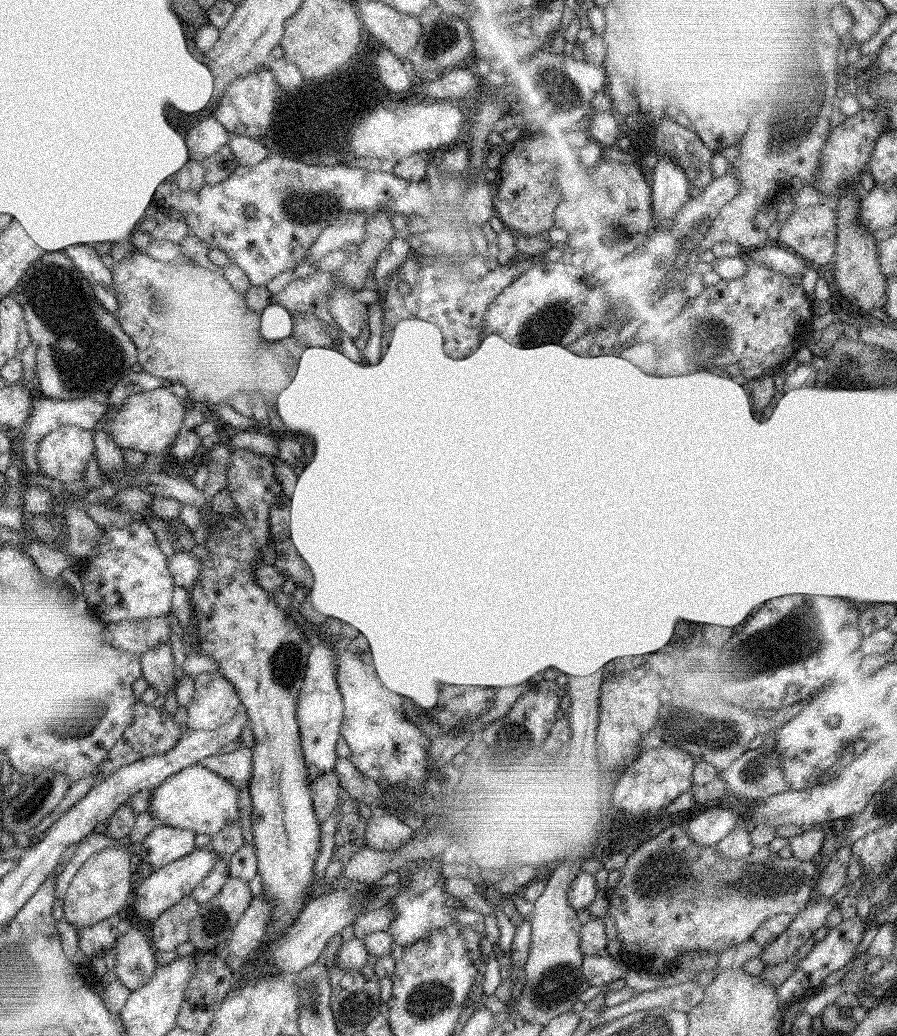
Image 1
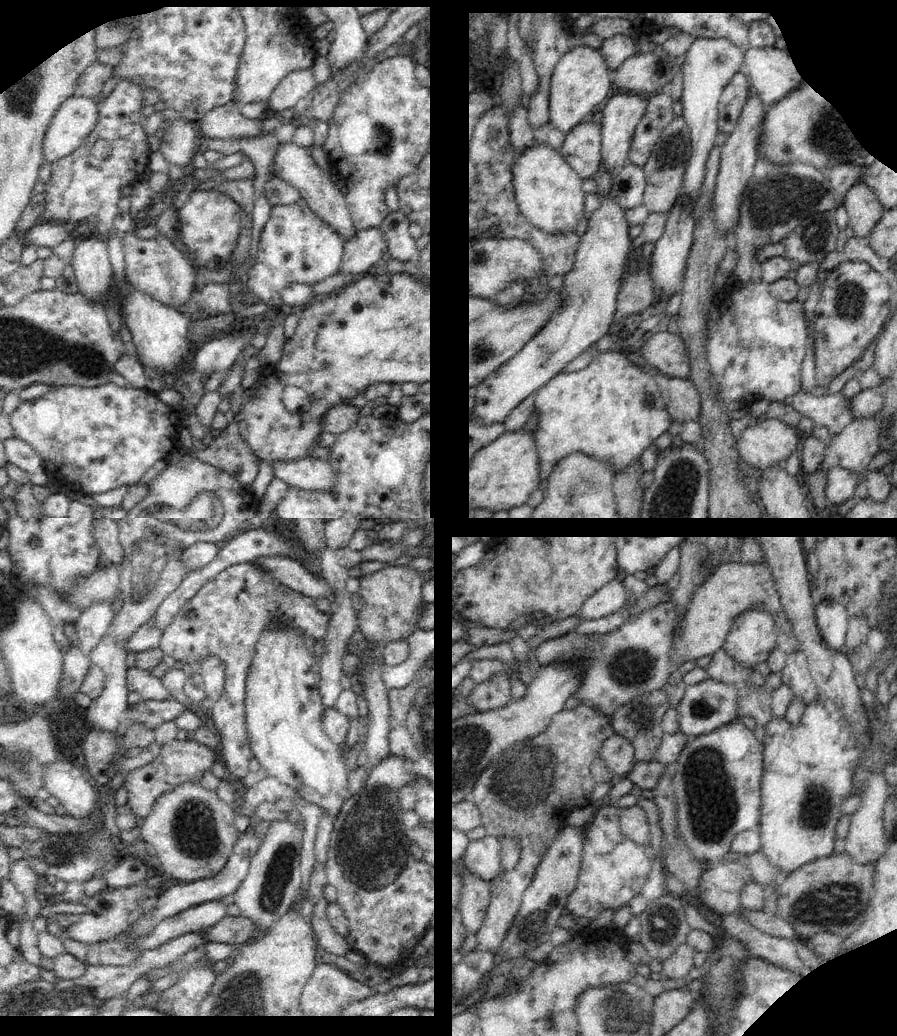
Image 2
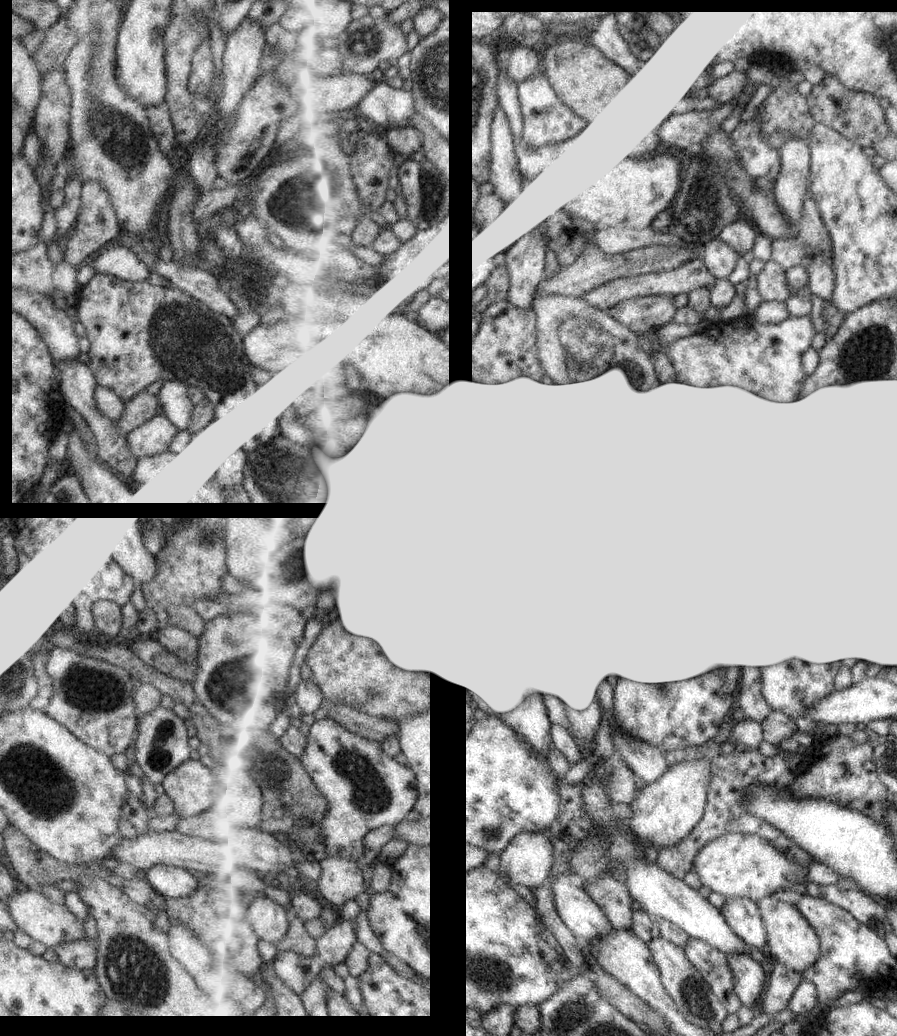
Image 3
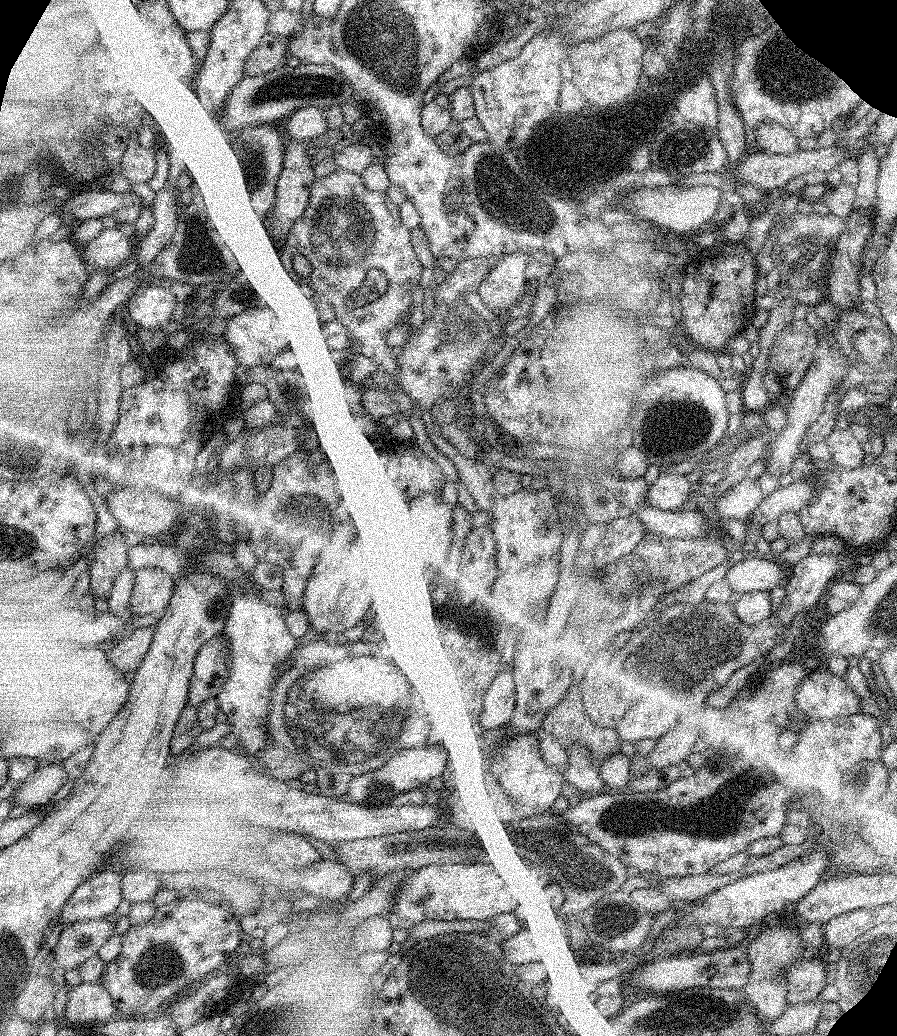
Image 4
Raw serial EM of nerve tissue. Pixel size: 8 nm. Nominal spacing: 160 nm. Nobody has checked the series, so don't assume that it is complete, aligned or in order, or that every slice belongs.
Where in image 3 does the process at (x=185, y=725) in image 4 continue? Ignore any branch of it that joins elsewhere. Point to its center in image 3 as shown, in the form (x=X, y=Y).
(x=611, y=896)

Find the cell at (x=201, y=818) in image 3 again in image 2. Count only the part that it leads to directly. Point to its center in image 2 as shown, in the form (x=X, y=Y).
(x=733, y=585)

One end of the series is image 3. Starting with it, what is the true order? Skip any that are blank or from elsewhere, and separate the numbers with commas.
3, 2, 1, 4

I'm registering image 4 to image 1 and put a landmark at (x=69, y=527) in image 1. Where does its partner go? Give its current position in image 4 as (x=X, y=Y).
(x=121, y=386)

